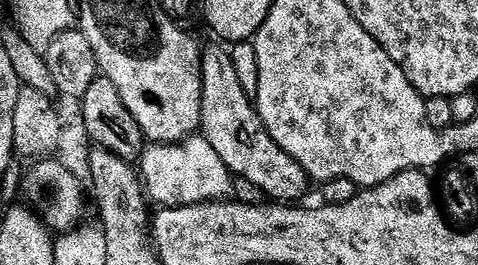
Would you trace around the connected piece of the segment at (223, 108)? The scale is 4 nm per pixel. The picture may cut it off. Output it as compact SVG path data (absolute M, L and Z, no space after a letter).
M205 46L202 51L202 70L204 73L204 84L202 85L202 117L200 127L202 128L203 138L214 145L214 153L222 157L222 161L228 166L229 172L240 179L245 179L252 187L257 187L260 191L265 191L272 201L300 201L308 191L310 176L304 172L302 165L290 157L270 137L266 125L262 121L260 112L257 111L253 96L244 88L244 83L240 80L240 71L236 68L236 63L220 47Z

